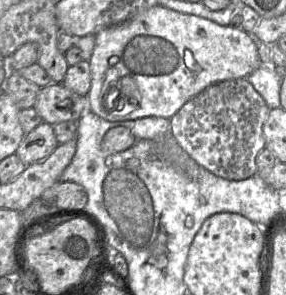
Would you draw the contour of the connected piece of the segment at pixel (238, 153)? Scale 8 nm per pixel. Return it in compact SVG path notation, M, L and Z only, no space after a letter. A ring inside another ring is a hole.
M247 78L215 83L187 101L169 120L170 133L199 165L229 180L257 173L256 156L265 147L263 125L270 108Z

